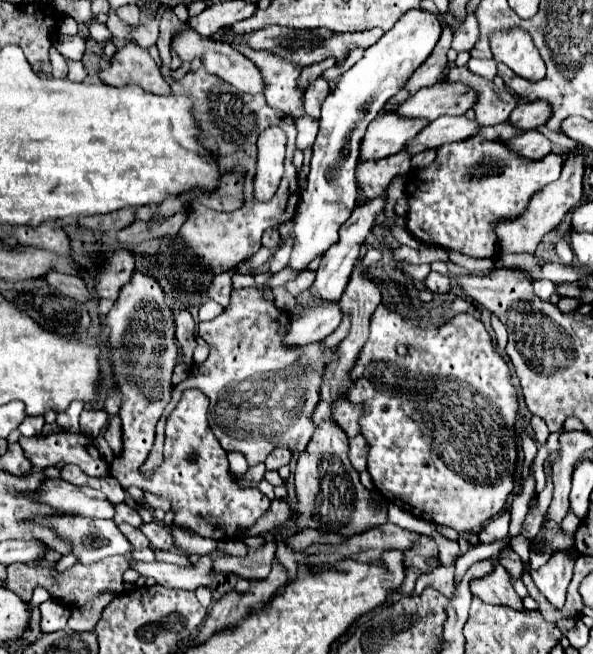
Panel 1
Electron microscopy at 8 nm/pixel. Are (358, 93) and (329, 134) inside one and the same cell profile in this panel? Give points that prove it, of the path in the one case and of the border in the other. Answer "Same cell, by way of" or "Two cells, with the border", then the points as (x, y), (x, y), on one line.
Same cell, by way of (342, 117)

